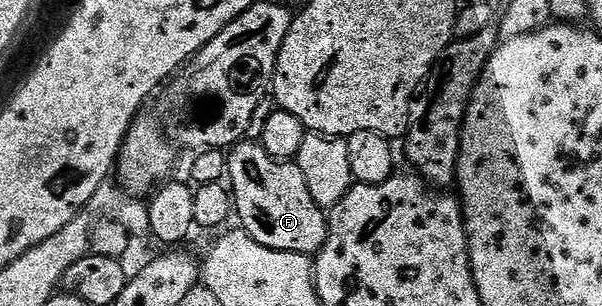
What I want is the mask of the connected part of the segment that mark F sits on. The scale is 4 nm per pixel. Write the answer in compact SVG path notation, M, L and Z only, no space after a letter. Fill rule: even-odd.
M243 140L227 154L230 192L234 213L244 232L262 247L287 253L315 255L326 243L328 218L325 210L314 203L302 171L292 161L279 161L270 156L263 145ZM232 177L232 181L231 181Z

